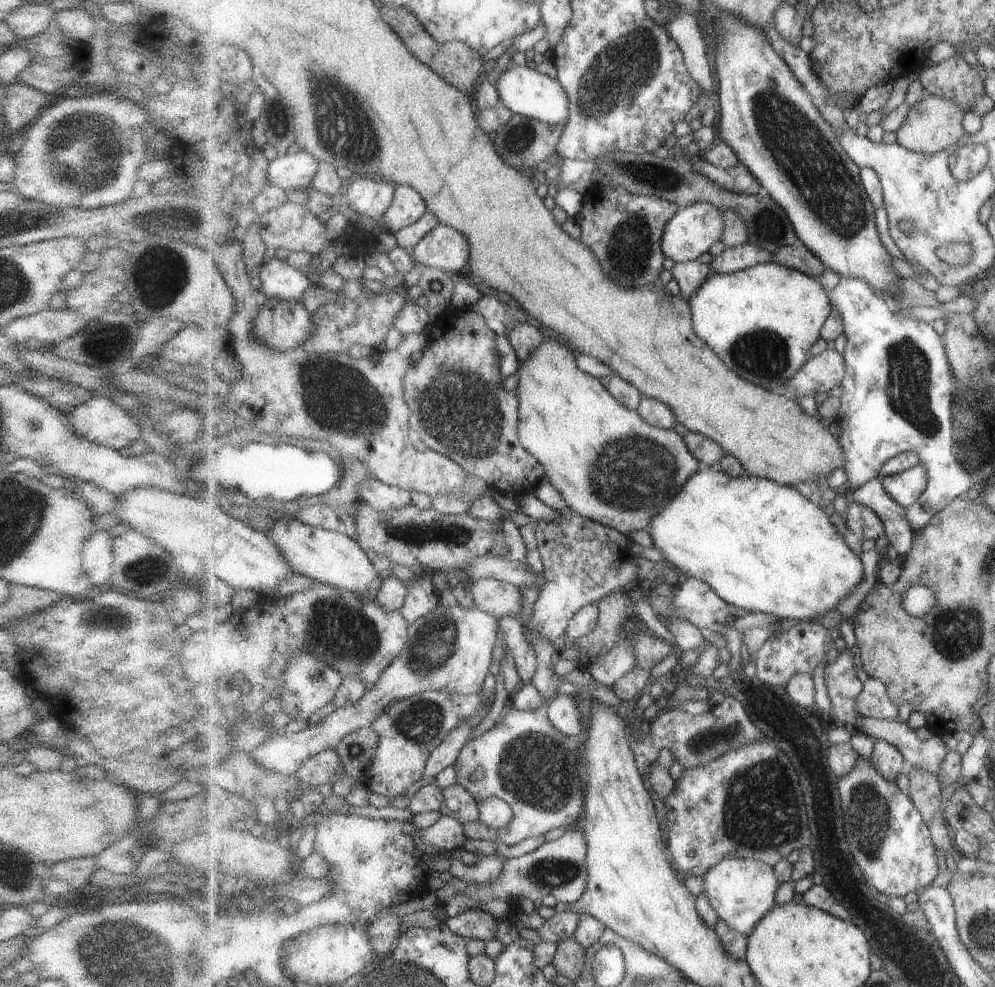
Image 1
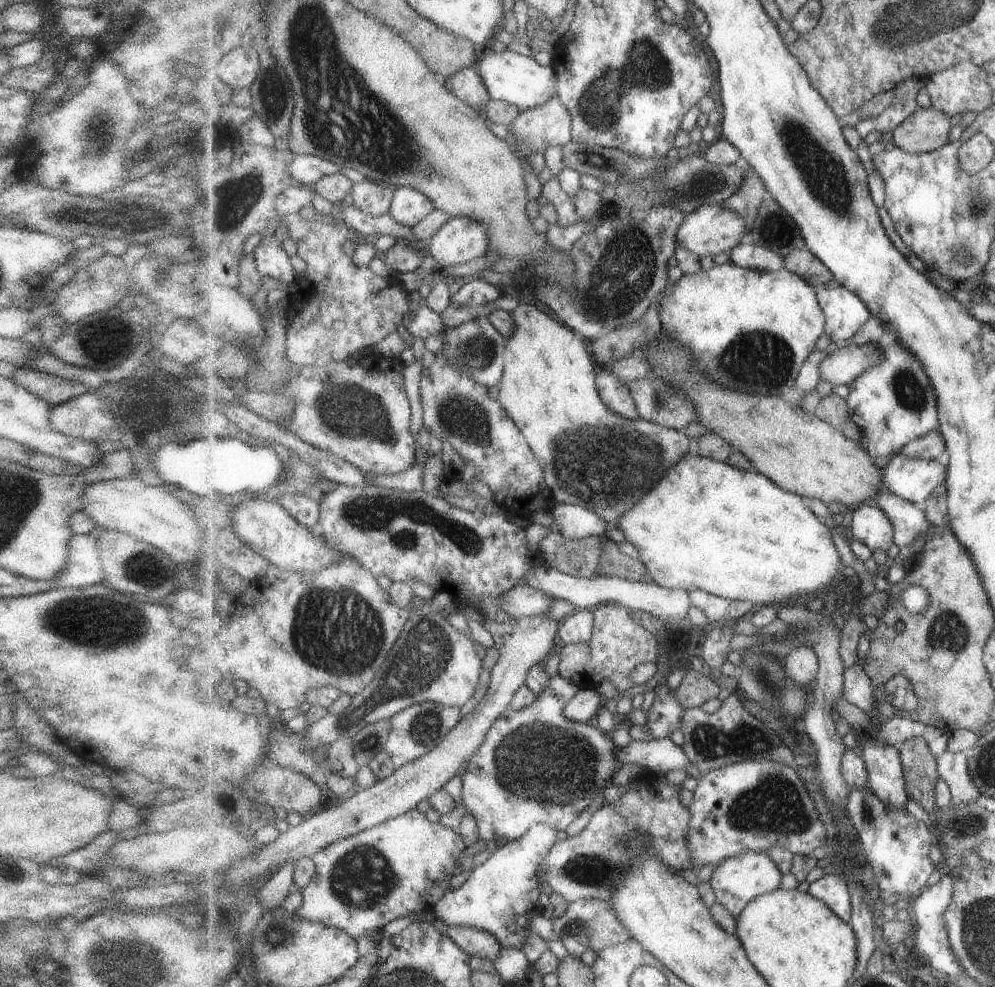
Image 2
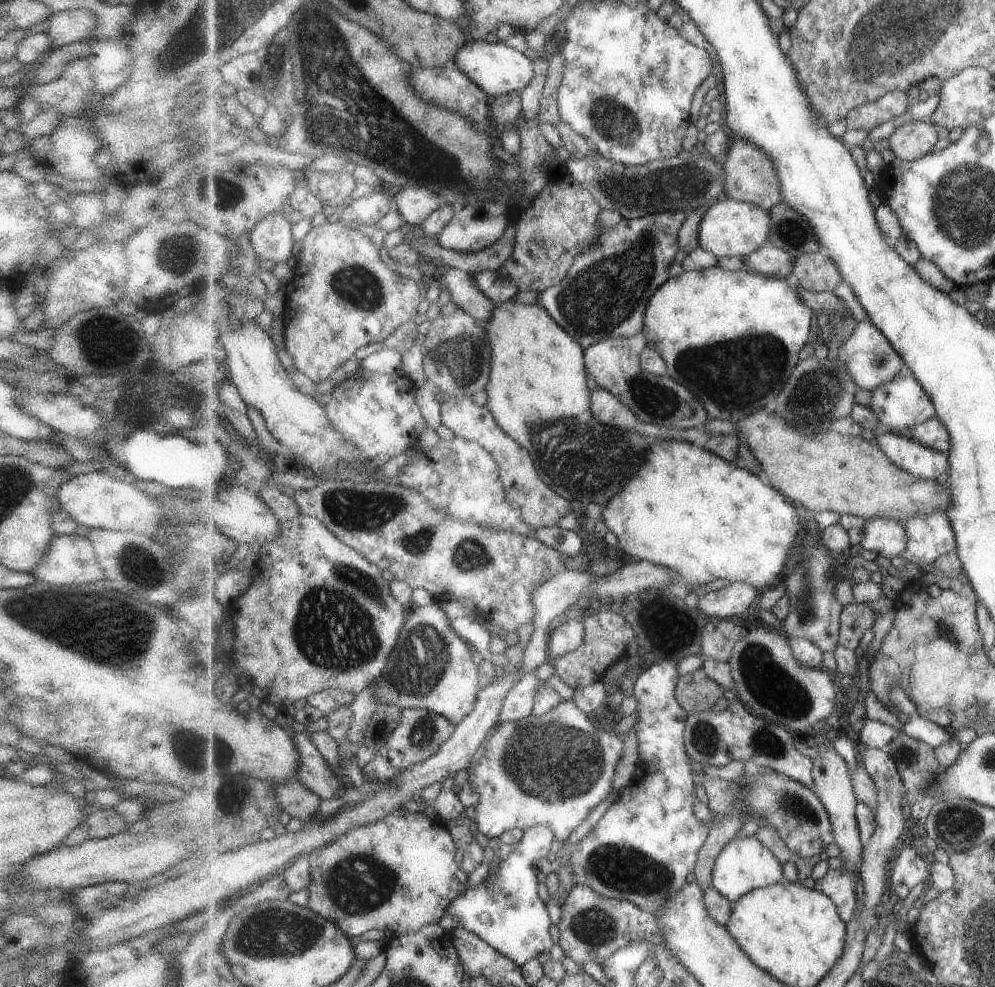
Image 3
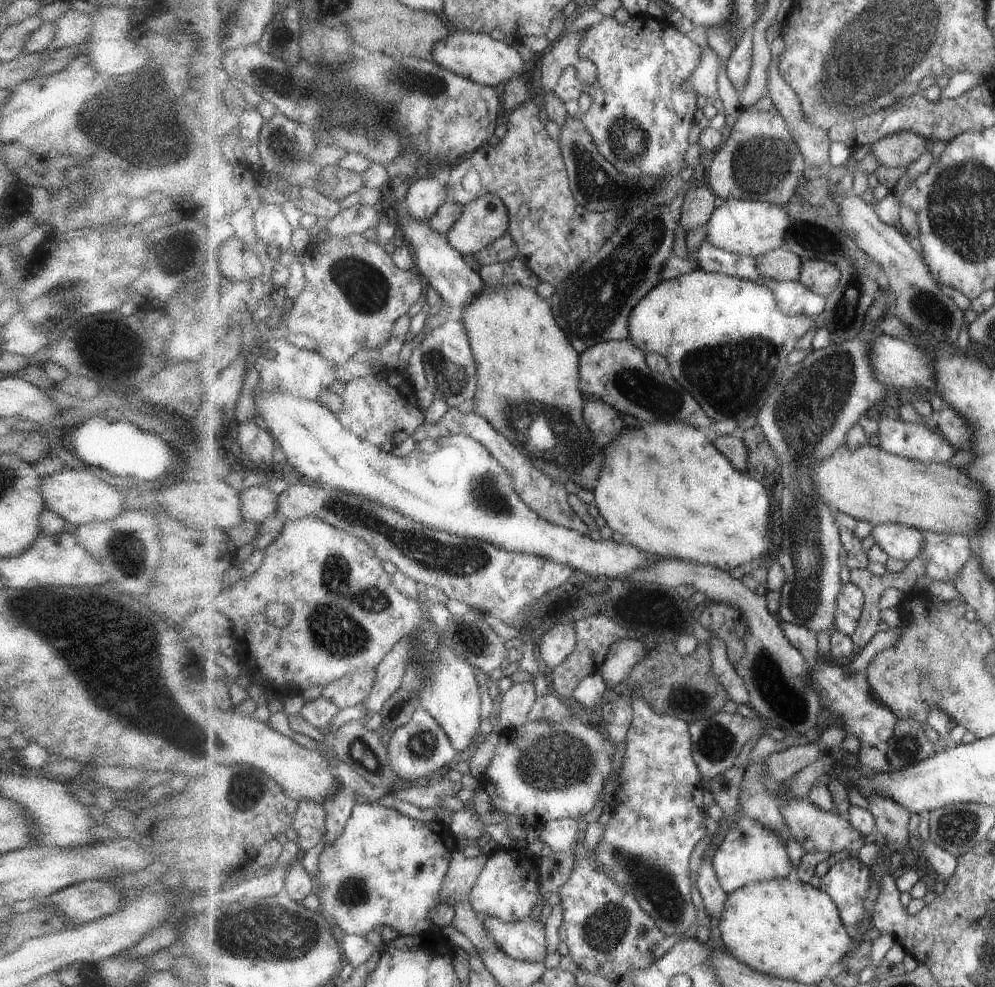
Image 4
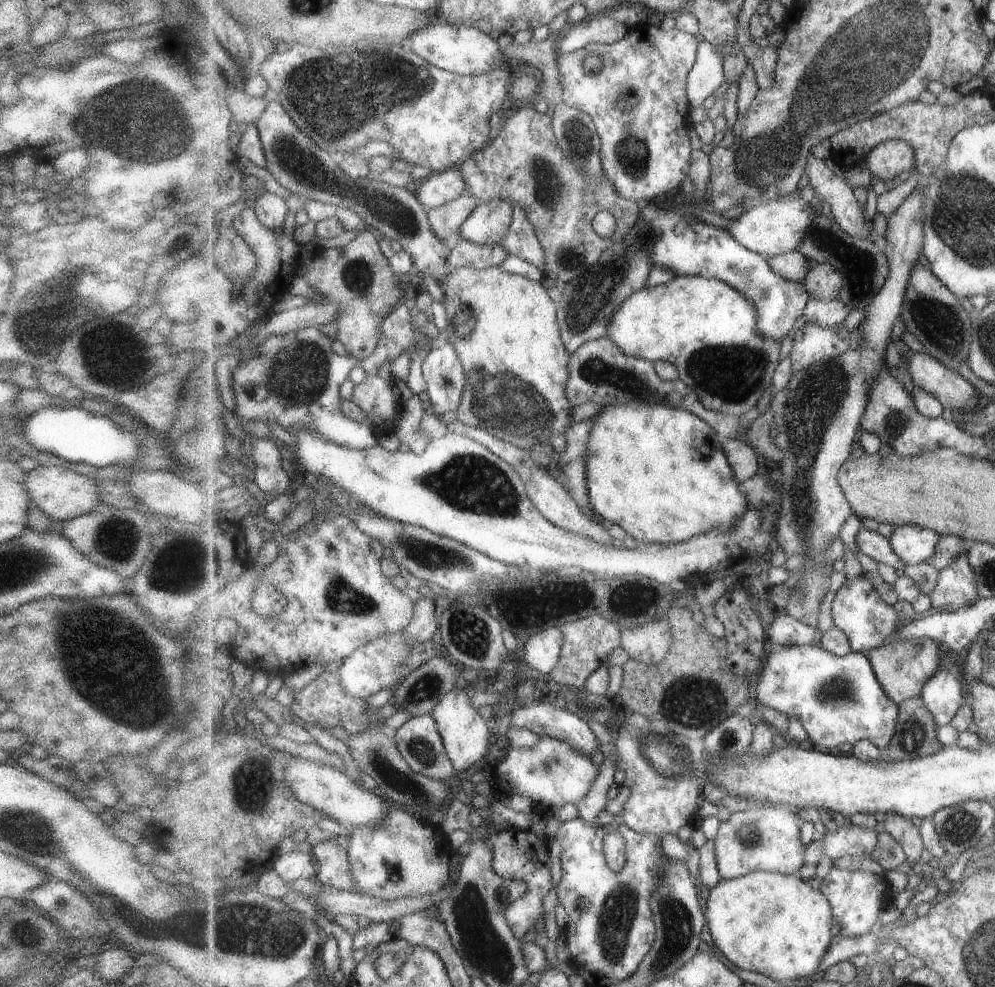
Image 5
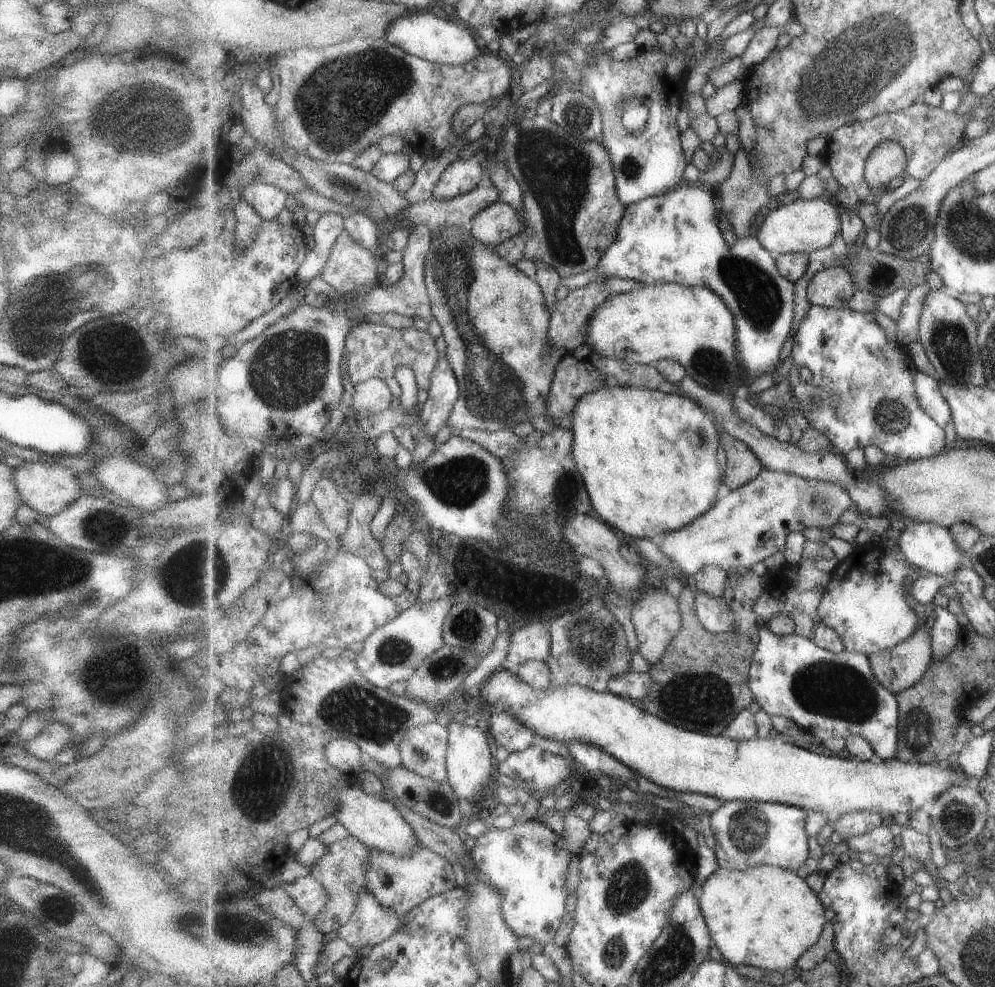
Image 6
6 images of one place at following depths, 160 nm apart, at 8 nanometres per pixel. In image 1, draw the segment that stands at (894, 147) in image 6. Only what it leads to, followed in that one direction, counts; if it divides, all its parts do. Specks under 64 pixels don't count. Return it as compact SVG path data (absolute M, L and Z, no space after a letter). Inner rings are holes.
M926 93L923 100L909 108L906 119L896 130L897 143L912 151L934 154L959 142L966 133L964 120L966 113L963 106L953 101Z

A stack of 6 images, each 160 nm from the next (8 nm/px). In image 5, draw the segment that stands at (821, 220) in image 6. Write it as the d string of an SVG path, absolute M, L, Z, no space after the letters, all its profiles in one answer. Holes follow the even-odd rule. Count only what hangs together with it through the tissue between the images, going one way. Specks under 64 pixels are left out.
M798 194L789 195L777 201L749 206L741 216L733 219L729 232L739 244L770 260L773 256L799 249L807 236L809 226L815 222L816 211L819 211L816 203L808 203Z

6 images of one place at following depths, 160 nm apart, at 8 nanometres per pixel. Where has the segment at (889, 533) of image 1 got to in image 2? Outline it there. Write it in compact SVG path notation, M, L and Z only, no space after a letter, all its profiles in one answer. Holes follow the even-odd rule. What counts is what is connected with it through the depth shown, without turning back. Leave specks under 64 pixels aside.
M881 492L879 500L875 501L875 506L881 507L893 523L894 544L898 547L911 546L913 540L917 540L921 534L925 535L925 544L929 540L932 525L927 520L927 514L925 514L925 509L922 504L905 500L903 497L894 495L893 493Z

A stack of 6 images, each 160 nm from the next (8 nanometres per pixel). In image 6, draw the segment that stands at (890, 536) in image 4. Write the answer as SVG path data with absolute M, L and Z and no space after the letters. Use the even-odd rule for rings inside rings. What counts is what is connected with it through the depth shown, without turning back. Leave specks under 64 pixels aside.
M906 521L906 527L895 541L898 551L905 556L905 560L921 571L927 571L928 574L945 575L950 577L952 573L959 568L959 564L965 560L965 552L953 539L951 532L939 524L931 522Z

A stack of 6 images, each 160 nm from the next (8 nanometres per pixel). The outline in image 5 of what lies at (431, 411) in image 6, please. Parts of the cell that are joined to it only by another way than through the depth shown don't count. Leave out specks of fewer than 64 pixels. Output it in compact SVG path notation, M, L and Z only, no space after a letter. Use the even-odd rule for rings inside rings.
M447 342L438 348L430 348L423 358L422 373L430 398L429 410L439 418L447 412L456 412L467 386L467 374L459 352Z

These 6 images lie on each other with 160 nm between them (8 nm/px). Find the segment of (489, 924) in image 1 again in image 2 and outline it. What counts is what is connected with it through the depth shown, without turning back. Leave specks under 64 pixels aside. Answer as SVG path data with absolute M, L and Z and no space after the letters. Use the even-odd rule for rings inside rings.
M451 925L447 934L470 955L488 958L492 962L500 956L502 944L495 935L478 928Z

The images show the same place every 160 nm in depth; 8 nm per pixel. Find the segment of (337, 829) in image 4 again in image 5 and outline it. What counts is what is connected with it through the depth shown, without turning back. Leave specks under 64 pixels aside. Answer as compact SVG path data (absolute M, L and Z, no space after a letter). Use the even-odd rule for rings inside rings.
M325 840L312 847L317 861L316 879L324 886L341 891L355 891L355 878L351 876L347 851L337 840Z

